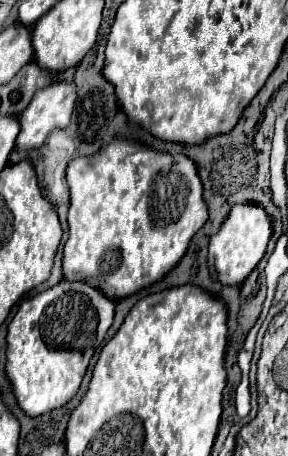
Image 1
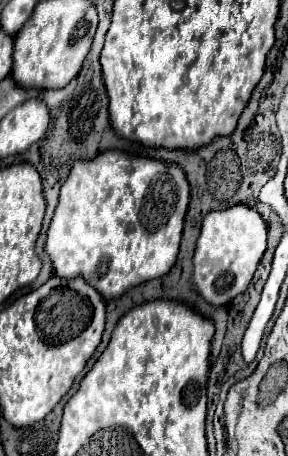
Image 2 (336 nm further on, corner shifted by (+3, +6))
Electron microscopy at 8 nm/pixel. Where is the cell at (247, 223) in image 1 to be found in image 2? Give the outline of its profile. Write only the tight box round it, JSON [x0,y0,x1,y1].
[192,205,266,305]

